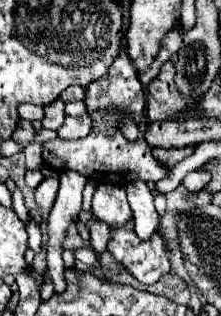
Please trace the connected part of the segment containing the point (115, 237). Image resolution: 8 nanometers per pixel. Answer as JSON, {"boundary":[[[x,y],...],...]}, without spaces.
{"boundary":[[[133,221],[125,225],[111,225],[107,251],[145,285],[157,283],[165,273],[171,271],[163,239],[157,233],[147,241],[139,239],[133,229]]]}

